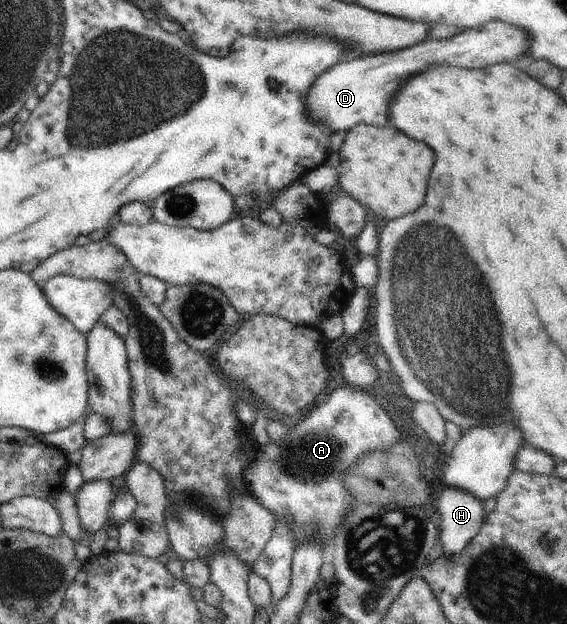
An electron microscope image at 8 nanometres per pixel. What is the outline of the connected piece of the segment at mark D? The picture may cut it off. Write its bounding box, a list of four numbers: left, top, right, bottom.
[305,22,531,134]

